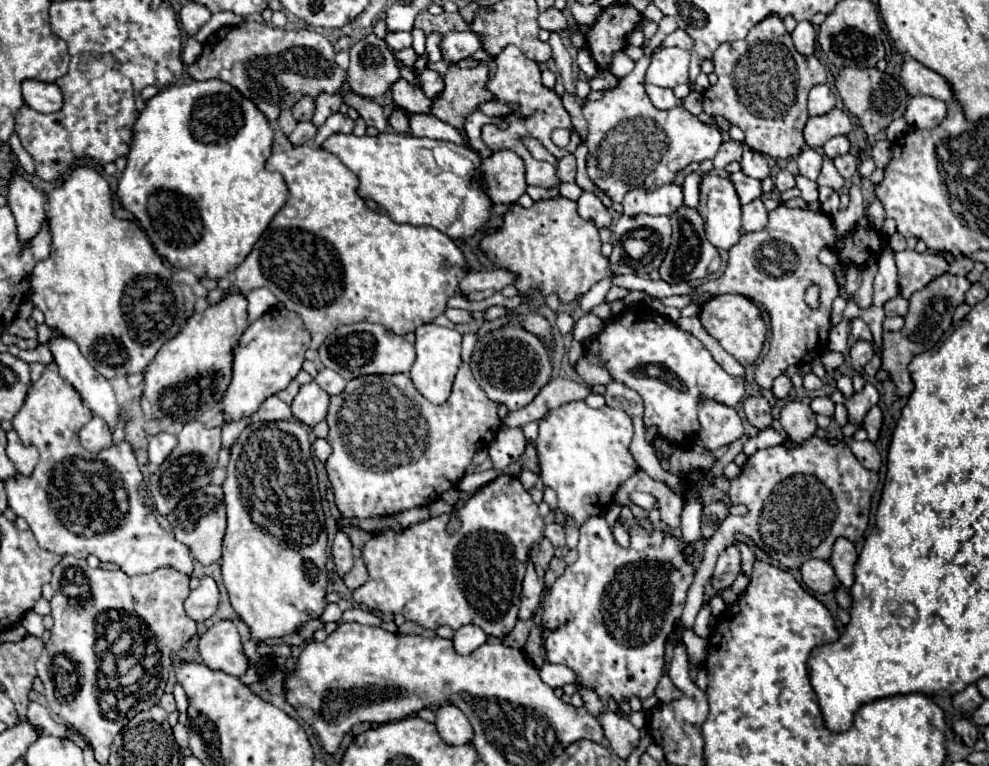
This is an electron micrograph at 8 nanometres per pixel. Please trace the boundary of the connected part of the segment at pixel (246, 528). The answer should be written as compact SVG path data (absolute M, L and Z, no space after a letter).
M255 418L231 448L227 478L223 482L227 532L223 540L221 570L231 606L247 624L251 640L257 646L265 644L269 638L299 632L303 624L319 618L327 606L327 530L309 446L309 432L299 420L263 422Z

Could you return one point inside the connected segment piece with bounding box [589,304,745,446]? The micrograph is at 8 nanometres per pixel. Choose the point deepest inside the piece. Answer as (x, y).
(670, 368)

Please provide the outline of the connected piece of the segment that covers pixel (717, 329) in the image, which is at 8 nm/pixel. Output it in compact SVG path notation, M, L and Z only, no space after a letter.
M719 294L701 306L699 320L703 328L729 352L741 366L753 366L767 338L767 324L755 302L739 294Z

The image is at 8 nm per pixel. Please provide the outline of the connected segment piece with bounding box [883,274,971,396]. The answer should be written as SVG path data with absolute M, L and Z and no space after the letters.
M943 274L937 280L933 280L931 284L927 284L923 290L915 292L909 298L909 312L905 316L905 326L899 332L885 332L883 334L883 370L889 372L891 380L897 386L897 394L899 396L909 396L913 390L913 380L911 380L911 372L907 370L909 362L933 348L943 332L951 326L951 318L955 308L965 300L965 292L971 288L971 282L967 278L957 278L951 274Z

